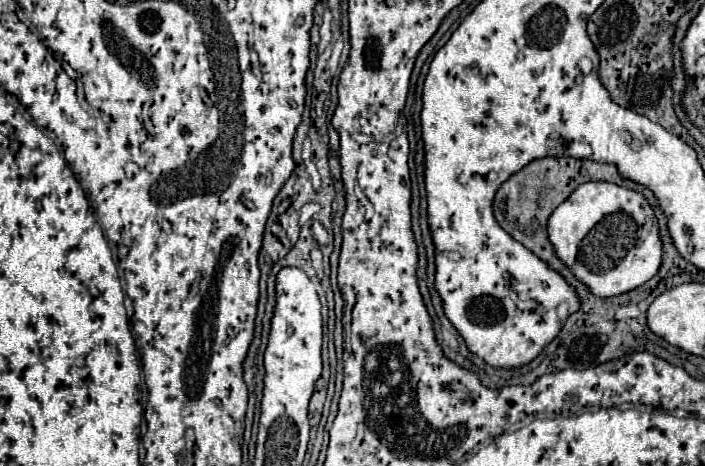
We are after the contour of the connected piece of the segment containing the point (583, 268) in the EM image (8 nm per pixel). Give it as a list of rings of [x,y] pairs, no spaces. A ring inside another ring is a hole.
[[[580,184],[548,218],[554,254],[594,296],[614,298],[648,282],[662,264],[658,222],[642,194],[616,184]]]

